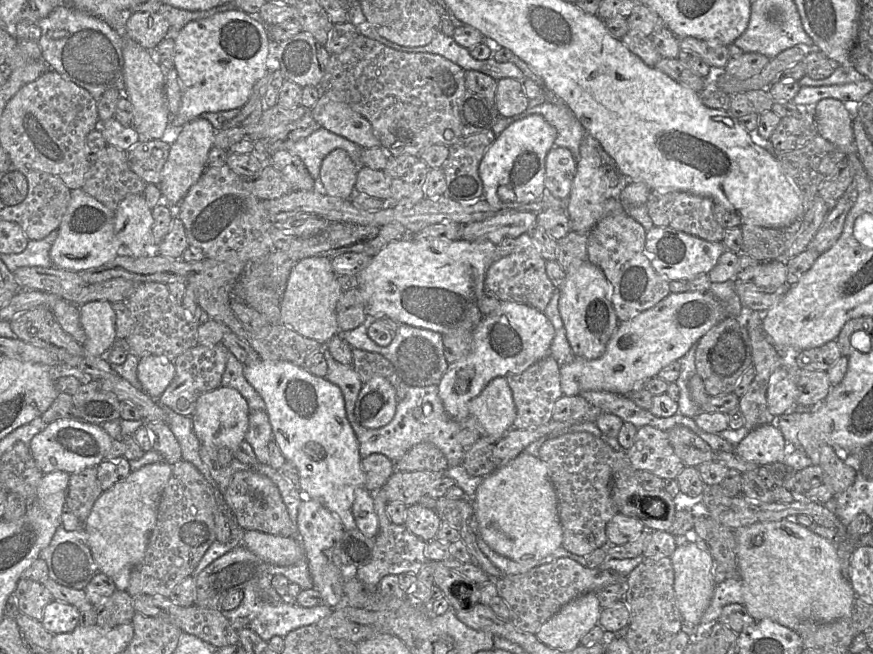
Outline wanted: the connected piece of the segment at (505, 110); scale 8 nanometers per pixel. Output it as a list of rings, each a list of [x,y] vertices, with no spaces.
[[[502,78],[497,81],[494,106],[499,116],[512,117],[524,112],[529,100],[518,80]]]

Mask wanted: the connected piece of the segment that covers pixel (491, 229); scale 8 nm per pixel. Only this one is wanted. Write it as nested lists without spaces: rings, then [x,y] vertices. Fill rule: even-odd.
[[[503,209],[501,213],[484,219],[464,224],[461,239],[465,241],[489,240],[498,245],[506,238],[517,238],[524,233],[531,233],[536,226],[533,212],[519,212],[515,209]]]

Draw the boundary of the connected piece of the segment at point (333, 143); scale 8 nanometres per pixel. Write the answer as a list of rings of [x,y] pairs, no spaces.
[[[319,127],[308,137],[295,142],[288,150],[299,157],[314,180],[319,179],[323,159],[333,150],[344,150],[357,167],[362,167],[362,148],[357,144]]]

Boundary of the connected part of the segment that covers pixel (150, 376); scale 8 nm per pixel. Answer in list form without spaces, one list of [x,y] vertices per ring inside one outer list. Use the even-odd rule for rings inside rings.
[[[147,355],[139,358],[137,378],[141,389],[151,398],[159,398],[174,376],[174,364],[165,356]]]

